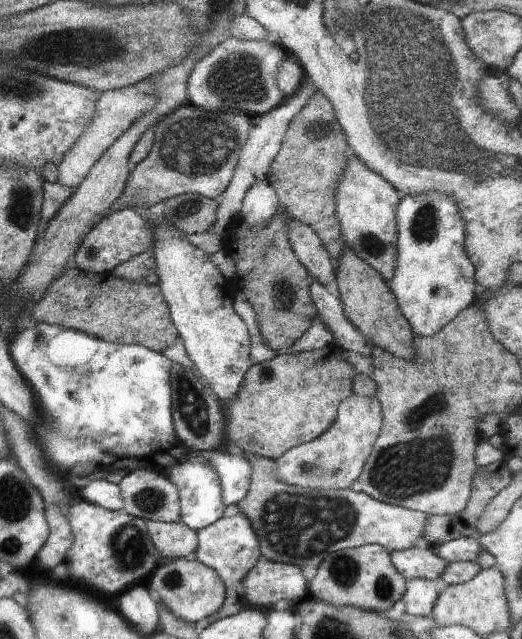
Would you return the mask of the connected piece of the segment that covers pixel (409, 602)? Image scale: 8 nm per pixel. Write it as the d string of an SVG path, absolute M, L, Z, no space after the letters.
M413 578L405 581L405 610L409 615L432 618L435 602L439 598L440 583L434 580Z

